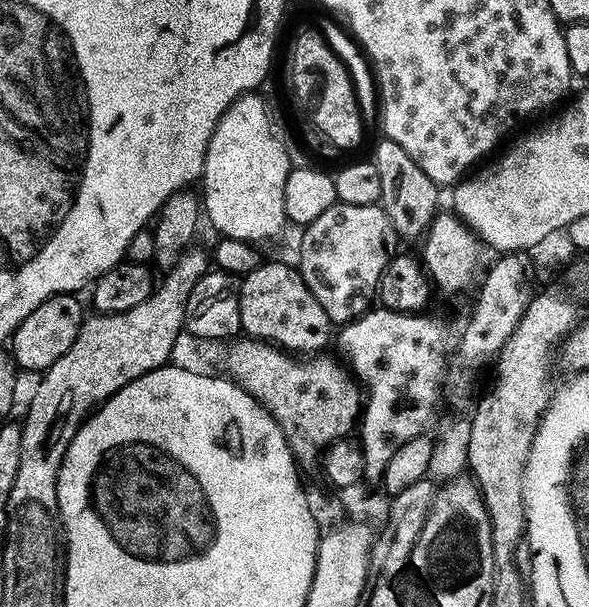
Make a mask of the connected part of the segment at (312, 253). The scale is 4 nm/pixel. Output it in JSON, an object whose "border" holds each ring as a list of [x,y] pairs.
{"border":[[[336,202],[321,217],[302,228],[297,270],[305,285],[321,301],[332,324],[346,325],[372,306],[383,274],[396,254],[395,226],[379,205]]]}

